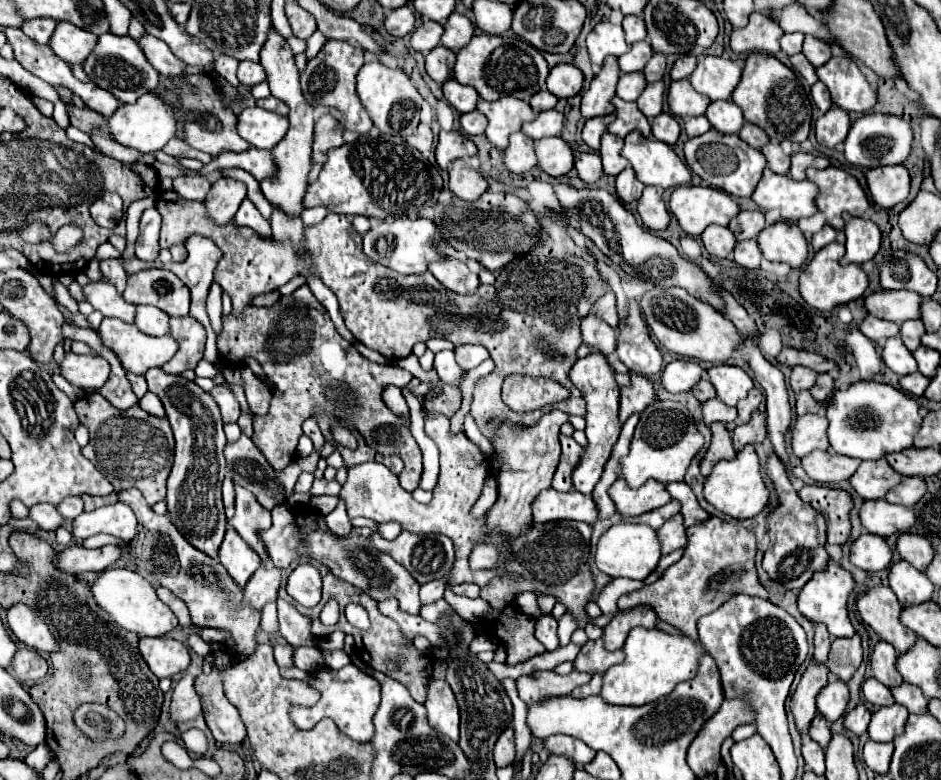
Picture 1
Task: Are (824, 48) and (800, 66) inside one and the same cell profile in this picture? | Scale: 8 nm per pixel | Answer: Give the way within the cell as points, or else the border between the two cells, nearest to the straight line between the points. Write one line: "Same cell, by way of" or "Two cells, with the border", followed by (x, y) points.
Two cells, with the border (801, 53), (805, 55), (805, 58), (807, 58), (807, 60), (809, 60), (809, 62), (816, 69)

